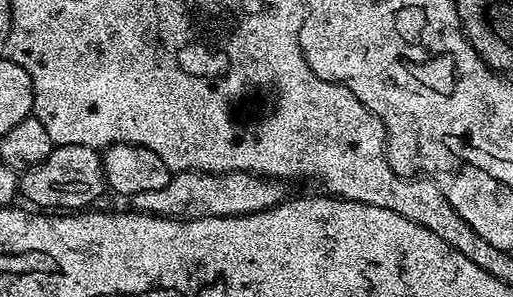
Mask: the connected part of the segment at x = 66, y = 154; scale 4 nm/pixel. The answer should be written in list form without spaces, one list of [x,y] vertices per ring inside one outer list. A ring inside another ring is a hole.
[[[78,145],[53,146],[50,157],[42,165],[32,167],[19,176],[19,194],[28,198],[33,208],[59,209],[64,213],[76,213],[88,209],[100,194],[106,191],[102,155],[95,147]]]

